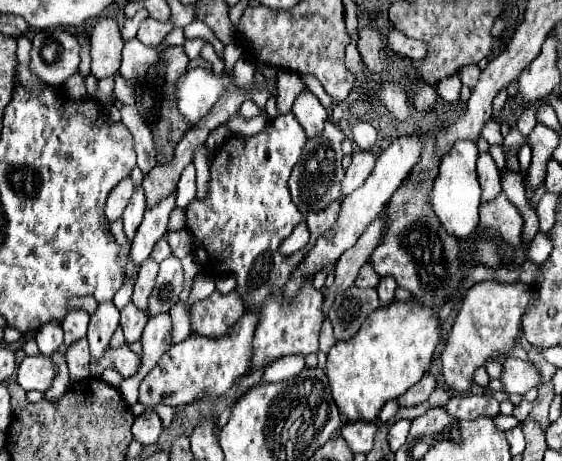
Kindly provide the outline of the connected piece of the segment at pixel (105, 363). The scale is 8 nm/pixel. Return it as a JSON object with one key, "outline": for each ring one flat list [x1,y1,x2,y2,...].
{"outline":[[127,343,119,349,105,349,103,357,99,359,99,363,91,361,91,375,101,375,103,369,113,367,115,371,119,371,121,377,131,377,137,373,141,365,141,359,137,353,133,353]]}

